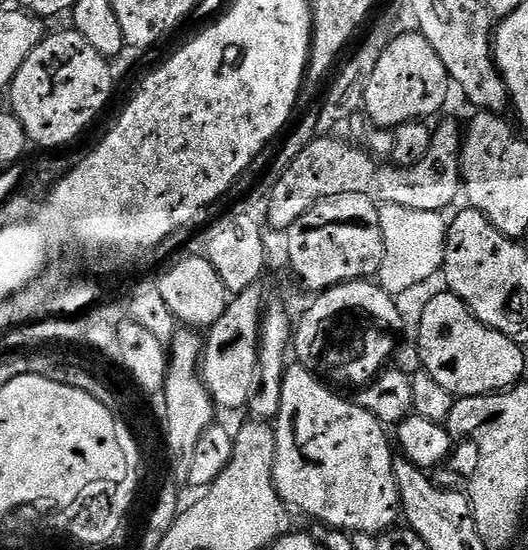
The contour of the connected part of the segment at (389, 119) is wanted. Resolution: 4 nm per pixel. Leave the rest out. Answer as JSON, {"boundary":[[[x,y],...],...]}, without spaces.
{"boundary":[[[418,31],[403,33],[391,38],[388,46],[383,50],[383,54],[377,60],[377,67],[373,70],[373,75],[365,87],[362,112],[367,112],[367,117],[375,125],[380,125],[381,130],[391,131],[396,126],[407,122],[414,122],[416,119],[429,119],[447,101],[447,85],[449,78],[445,71],[445,63],[441,63],[441,55],[433,51],[429,39],[425,39]]]}

